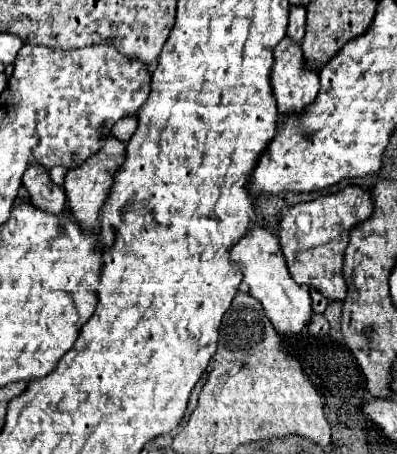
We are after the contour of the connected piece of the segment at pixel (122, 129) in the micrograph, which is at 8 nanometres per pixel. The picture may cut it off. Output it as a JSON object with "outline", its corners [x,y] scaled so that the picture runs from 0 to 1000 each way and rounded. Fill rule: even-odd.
{"outline":[[[315,258],[285,275],[285,302],[320,315],[335,297],[335,284],[345,284],[345,258]]]}

